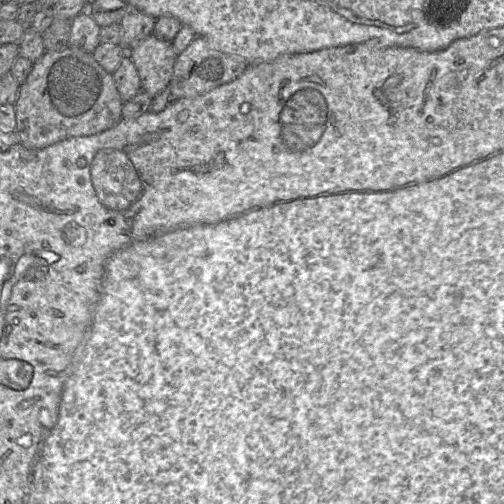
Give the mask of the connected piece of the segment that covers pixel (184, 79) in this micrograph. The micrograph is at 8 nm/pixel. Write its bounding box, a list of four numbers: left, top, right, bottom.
[168,36,248,101]

